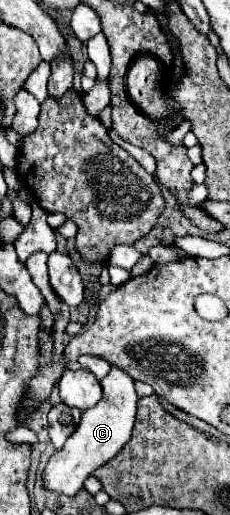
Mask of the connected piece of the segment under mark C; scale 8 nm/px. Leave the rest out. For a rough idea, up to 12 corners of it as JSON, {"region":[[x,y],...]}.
{"region":[[111,367],[103,399],[45,465],[43,487],[77,495],[129,441],[133,379]]}

